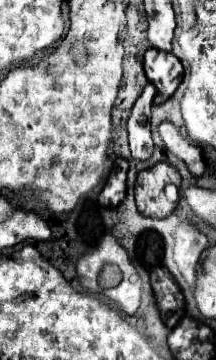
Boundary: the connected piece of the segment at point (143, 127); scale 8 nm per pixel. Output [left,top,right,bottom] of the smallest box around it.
[127,84,155,160]

